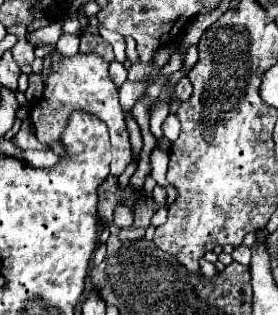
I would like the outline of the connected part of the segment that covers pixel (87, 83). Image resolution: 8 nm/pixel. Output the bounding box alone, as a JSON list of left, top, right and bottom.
[31,50,133,176]

